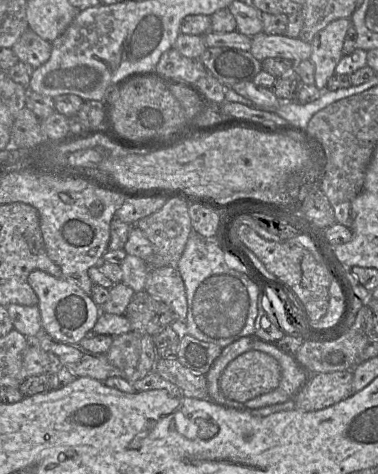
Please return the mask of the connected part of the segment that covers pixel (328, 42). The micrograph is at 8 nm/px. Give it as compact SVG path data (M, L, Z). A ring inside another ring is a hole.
M340 18L330 22L319 31L311 44L310 60L315 66L315 85L326 89L328 79L335 74L335 68L343 57L342 47L351 19Z

